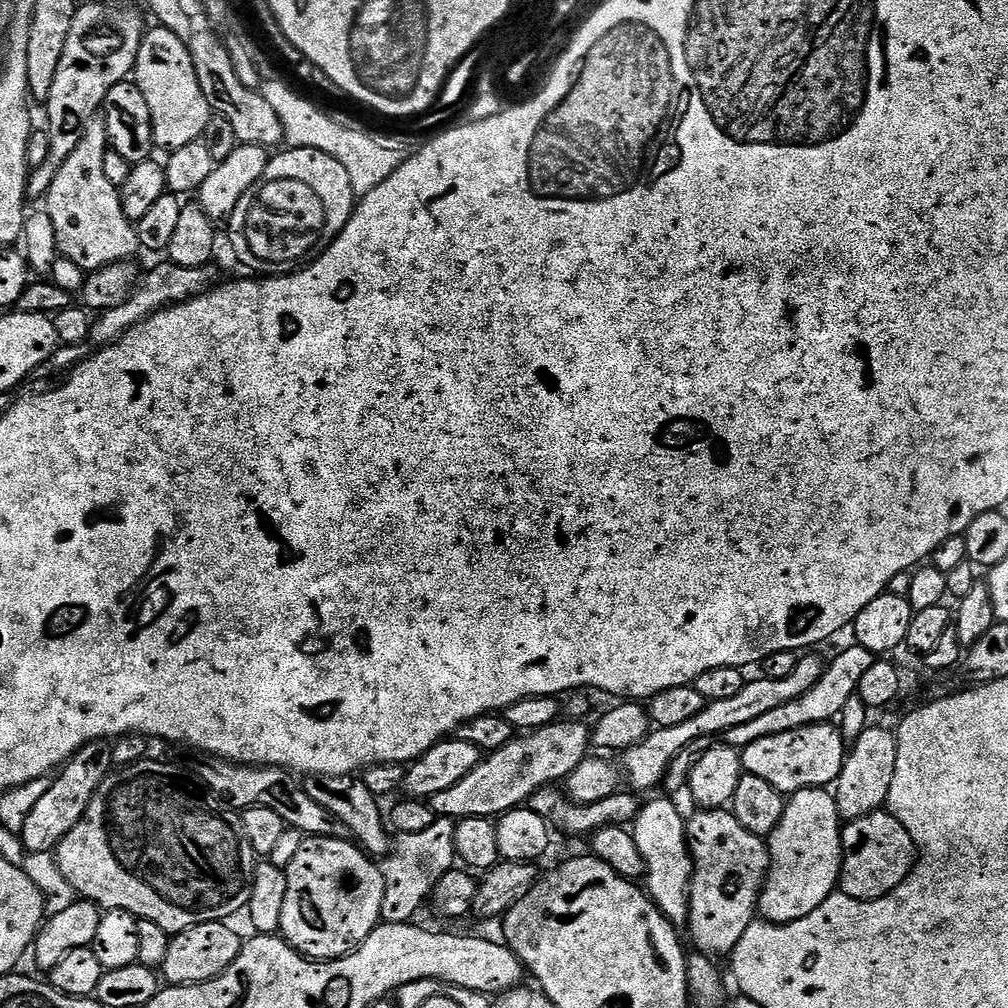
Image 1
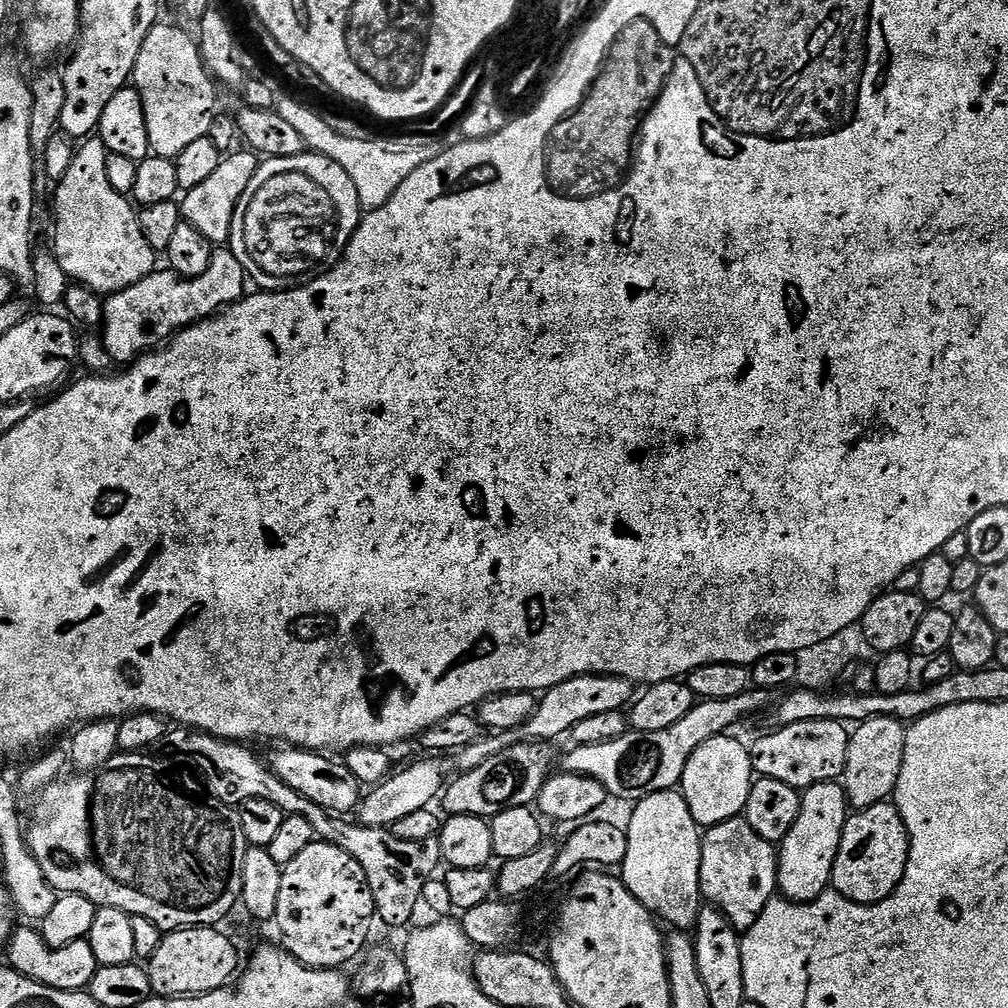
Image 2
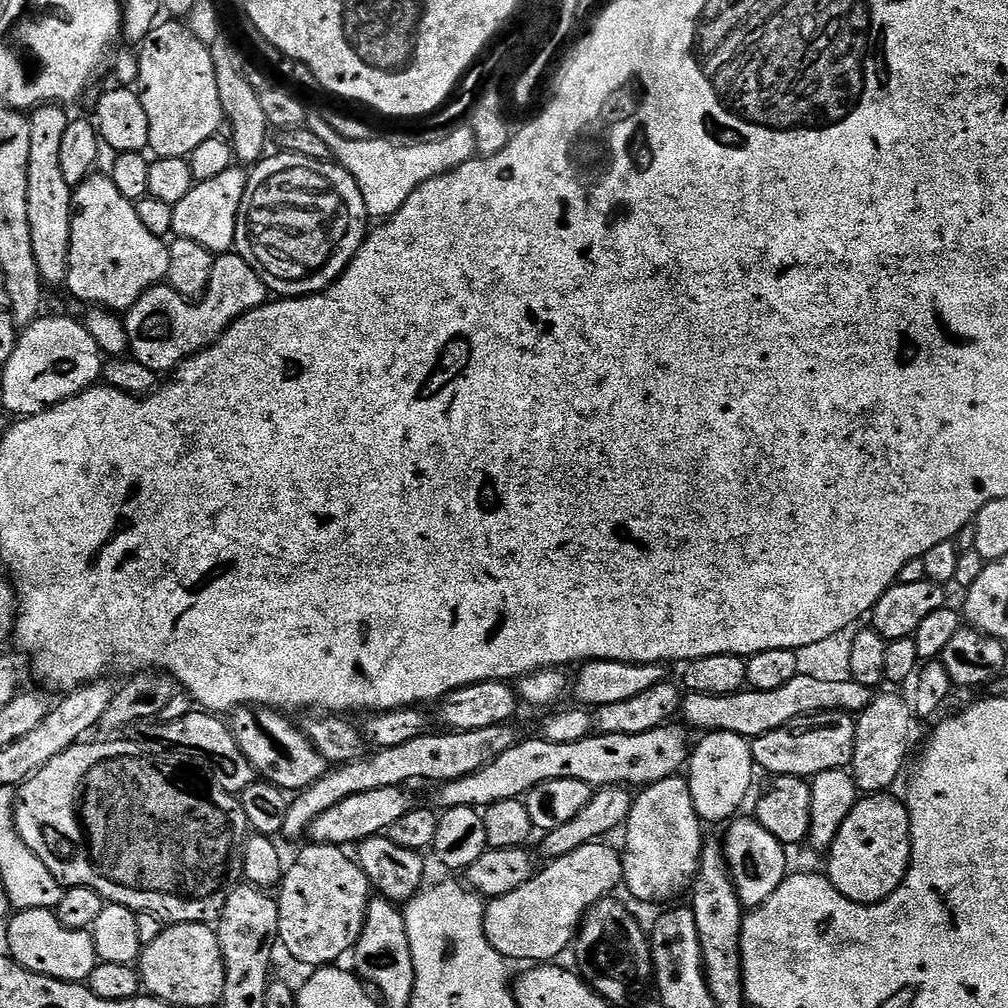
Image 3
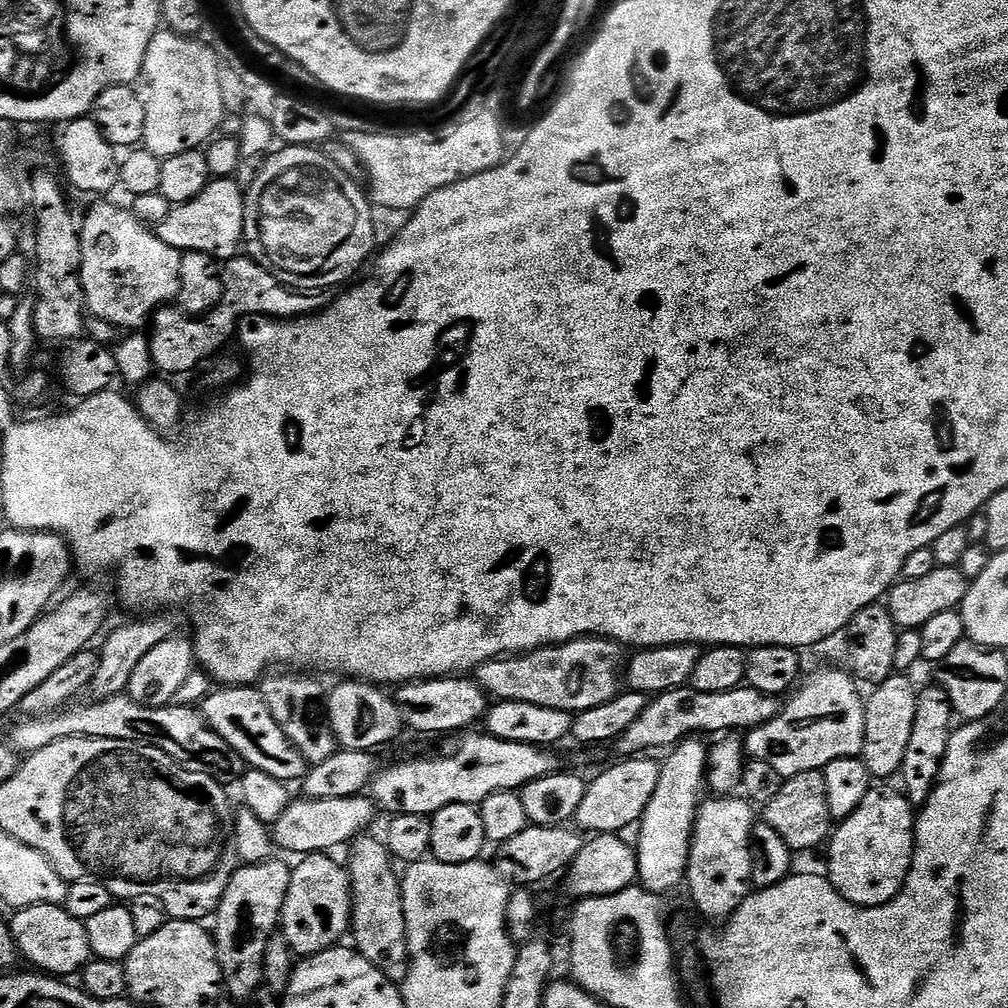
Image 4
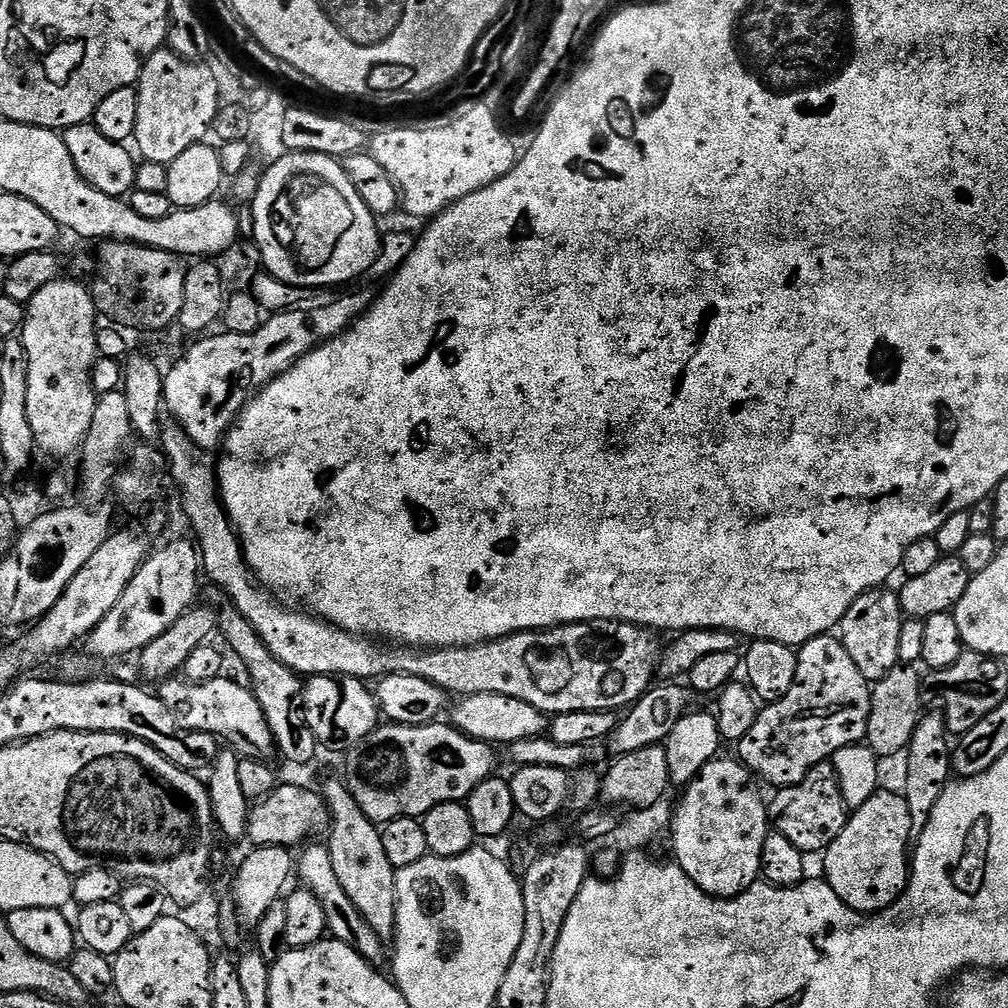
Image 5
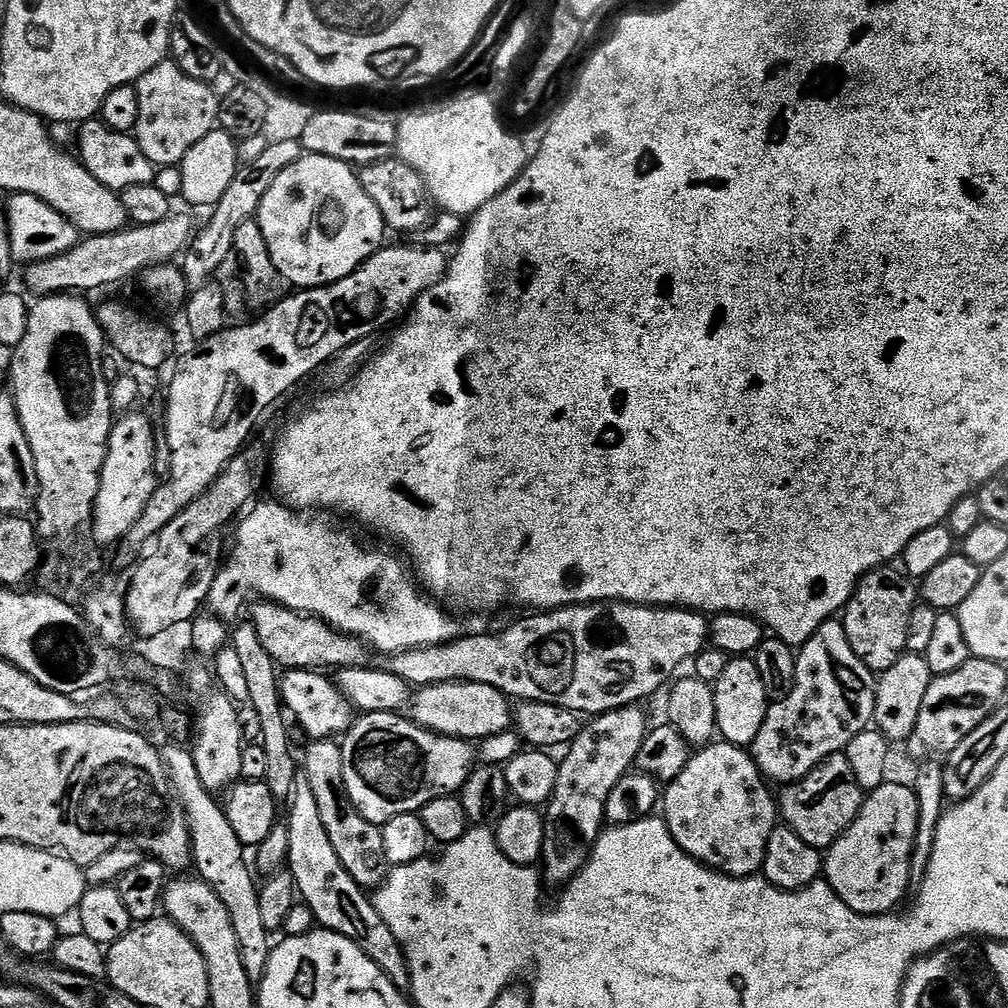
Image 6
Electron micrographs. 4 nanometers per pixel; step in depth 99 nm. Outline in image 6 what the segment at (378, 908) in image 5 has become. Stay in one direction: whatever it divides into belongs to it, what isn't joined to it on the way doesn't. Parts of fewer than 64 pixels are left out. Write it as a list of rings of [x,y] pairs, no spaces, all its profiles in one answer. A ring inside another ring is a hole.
[[[335,739],[313,740],[302,756],[302,775],[310,782],[310,791],[318,802],[318,810],[322,813],[322,823],[326,826],[326,834],[330,834],[330,842],[338,854],[338,862],[346,866],[346,874],[354,878],[361,888],[375,889],[383,885],[386,879],[386,865],[382,854],[381,825],[372,824],[348,800],[346,778],[342,778],[342,750]]]

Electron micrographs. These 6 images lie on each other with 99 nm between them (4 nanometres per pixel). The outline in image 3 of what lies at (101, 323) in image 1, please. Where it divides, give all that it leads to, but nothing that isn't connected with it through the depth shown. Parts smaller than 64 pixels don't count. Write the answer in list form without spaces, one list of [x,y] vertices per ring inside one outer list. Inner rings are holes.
[[[235,251],[216,256],[208,289],[193,302],[161,282],[147,288],[123,313],[128,352],[131,359],[168,374],[220,339],[222,333],[242,314],[269,303],[270,293],[262,278]]]

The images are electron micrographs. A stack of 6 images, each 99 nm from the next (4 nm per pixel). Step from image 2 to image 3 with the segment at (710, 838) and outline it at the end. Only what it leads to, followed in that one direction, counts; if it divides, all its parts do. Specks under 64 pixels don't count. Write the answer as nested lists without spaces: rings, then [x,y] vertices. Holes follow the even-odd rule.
[[[755,818],[740,819],[733,819],[727,825],[728,833],[722,839],[722,847],[740,903],[745,909],[751,910],[765,904],[770,894],[778,890],[785,876],[789,875],[790,867],[788,856],[784,853],[787,852],[785,845],[780,844],[770,830],[762,827]]]

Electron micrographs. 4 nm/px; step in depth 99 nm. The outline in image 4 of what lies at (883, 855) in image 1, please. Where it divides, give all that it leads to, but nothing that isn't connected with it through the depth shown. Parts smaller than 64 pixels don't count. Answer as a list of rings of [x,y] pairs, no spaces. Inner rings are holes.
[[[869,787],[858,810],[854,810],[850,818],[839,821],[827,845],[826,875],[838,890],[838,894],[842,894],[842,898],[858,908],[882,906],[895,898],[902,890],[908,871],[912,868],[917,819],[914,805],[908,801],[903,791]]]

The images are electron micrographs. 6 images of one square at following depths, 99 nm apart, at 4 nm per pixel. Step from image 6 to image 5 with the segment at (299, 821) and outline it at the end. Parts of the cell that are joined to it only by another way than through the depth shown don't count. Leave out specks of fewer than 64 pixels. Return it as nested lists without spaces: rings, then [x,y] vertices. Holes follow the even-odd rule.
[[[309,843],[303,849],[305,852],[298,856],[298,876],[300,874],[304,879],[303,887],[318,898],[318,902],[326,914],[327,931],[330,933],[331,939],[340,940],[346,946],[350,946],[362,959],[373,964],[374,967],[381,970],[387,969],[390,964],[389,949],[387,952],[380,945],[383,944],[381,937],[377,936],[374,930],[370,930],[366,918],[362,918],[362,914],[358,914],[358,906],[354,906],[354,902],[350,902],[349,896],[346,895],[346,890],[342,890],[338,877],[334,874],[334,862],[330,862],[327,847],[323,843],[311,844]]]

